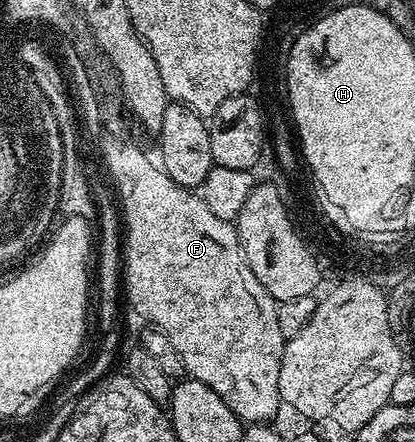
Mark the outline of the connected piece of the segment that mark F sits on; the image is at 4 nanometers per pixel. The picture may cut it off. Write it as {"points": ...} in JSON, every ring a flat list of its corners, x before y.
{"points":[[117,138,107,139,105,142,105,162,109,165,110,176,117,181,117,190,121,193,122,200,125,201,125,212,123,208,123,272,125,268,123,290,124,293,125,290,129,293,129,302,133,305,134,312,139,317,146,318,149,321,146,323,150,327,164,332,167,340,171,340,175,352,179,352,188,377,197,378,200,382,212,388,225,401,227,408,231,408,231,412,237,414,242,423,265,424,273,420,269,418,275,417,277,409,282,409,283,406,281,393,279,392,279,368,281,367,281,357,285,351,287,340,279,332,279,322,277,320,278,303,269,295,267,288,263,288,263,284,259,284,255,272,251,272,241,247,241,241,237,235,236,225,233,222,219,220,219,216,215,216,215,212,211,212,211,208,207,208,207,204,201,199,200,193,175,184,175,180,171,180,171,176,166,174,160,165,154,164,152,166,141,155,140,148,133,142,120,142]]}

